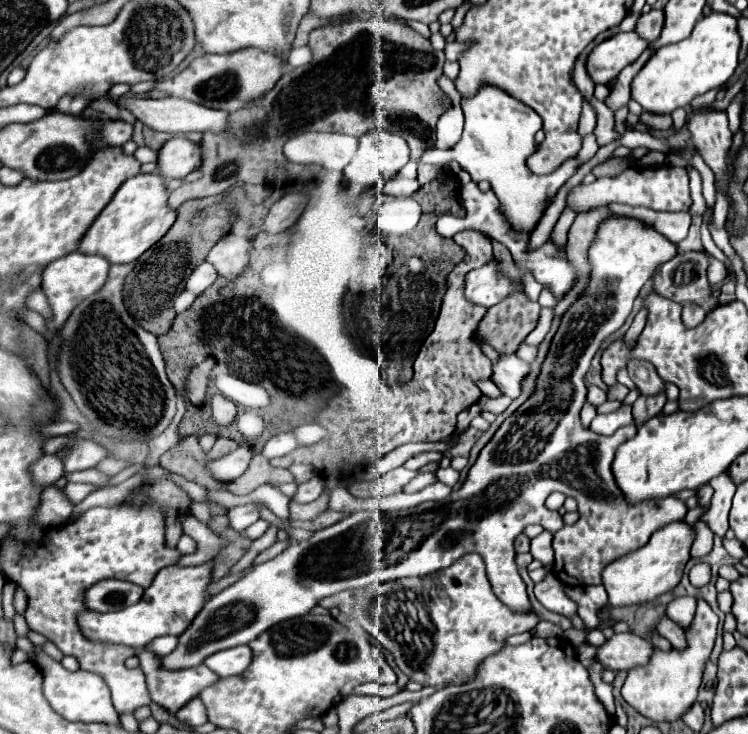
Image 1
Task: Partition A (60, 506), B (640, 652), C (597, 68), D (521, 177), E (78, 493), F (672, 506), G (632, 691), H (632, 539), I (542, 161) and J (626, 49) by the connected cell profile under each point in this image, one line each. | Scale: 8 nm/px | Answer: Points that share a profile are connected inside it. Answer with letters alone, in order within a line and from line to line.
A
B
C J
D
E
F H
G
I

